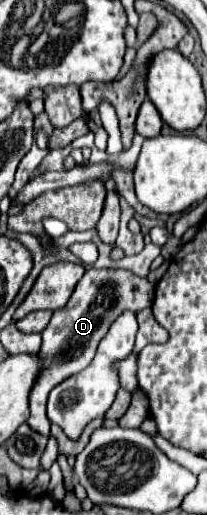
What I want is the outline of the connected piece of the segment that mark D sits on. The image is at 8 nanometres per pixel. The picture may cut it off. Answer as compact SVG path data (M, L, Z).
M89 268L85 276L79 280L73 296L69 298L67 306L61 310L55 310L47 330L43 330L43 344L39 358L43 362L37 378L35 378L35 390L29 394L29 408L31 416L27 424L43 434L49 436L49 418L45 414L45 404L47 404L47 390L37 390L37 388L55 388L59 382L69 378L71 374L77 374L85 370L95 352L99 342L105 338L109 326L127 310L139 312L153 302L153 290L155 286L147 280L141 278L129 270L119 270L119 268Z

